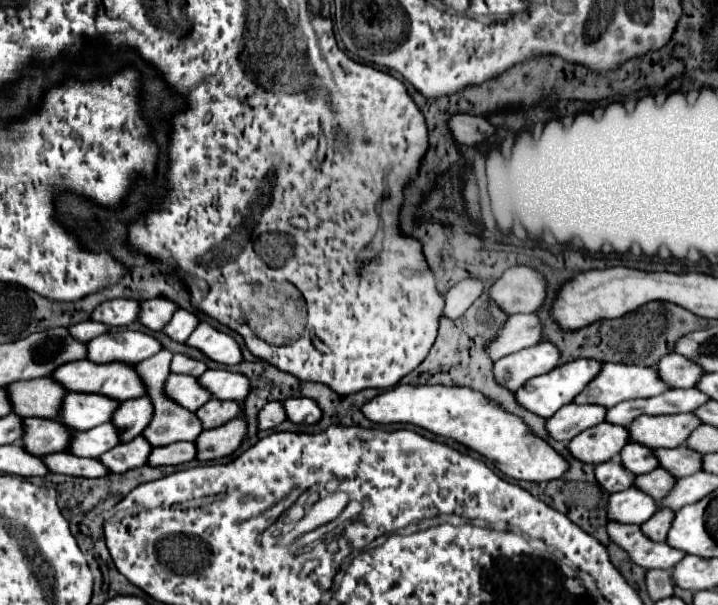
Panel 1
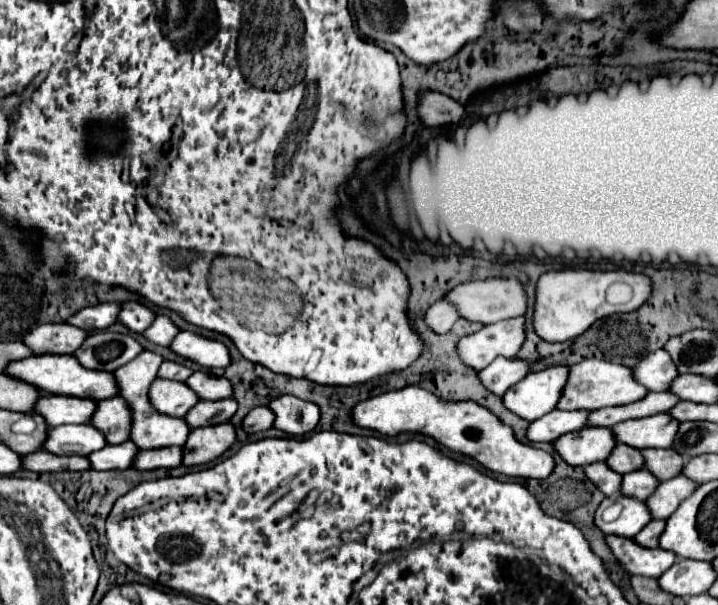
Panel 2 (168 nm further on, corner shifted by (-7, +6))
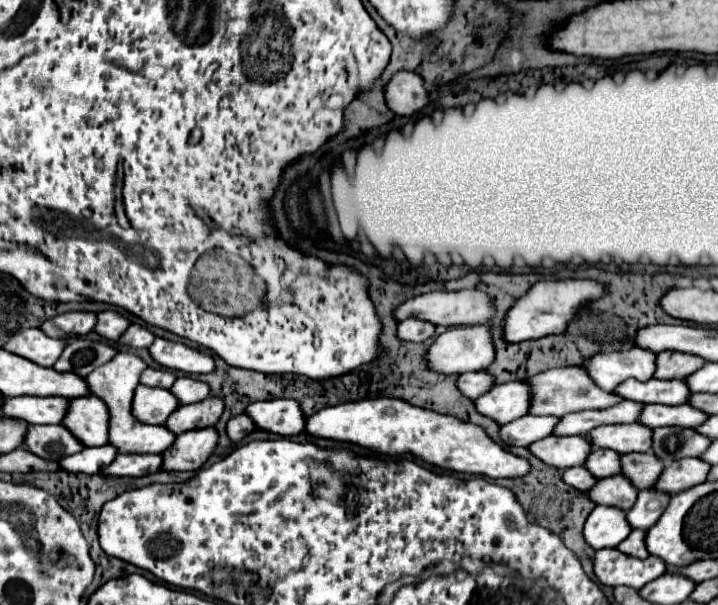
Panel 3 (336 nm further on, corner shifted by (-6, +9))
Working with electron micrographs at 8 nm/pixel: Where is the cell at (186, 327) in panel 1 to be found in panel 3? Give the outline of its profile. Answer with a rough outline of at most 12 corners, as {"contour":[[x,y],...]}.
{"contour":[[131,324],[119,344],[131,348],[149,348],[153,334]]}

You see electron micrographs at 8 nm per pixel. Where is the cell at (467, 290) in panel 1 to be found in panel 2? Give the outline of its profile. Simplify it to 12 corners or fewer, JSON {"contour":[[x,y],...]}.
{"contour":[[438,299],[426,311],[426,323],[446,333],[460,319],[456,305]]}

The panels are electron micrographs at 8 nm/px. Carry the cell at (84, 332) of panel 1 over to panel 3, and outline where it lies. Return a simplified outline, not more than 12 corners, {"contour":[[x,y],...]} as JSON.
{"contour":[[39,328],[15,334],[7,352],[51,368],[65,348]]}

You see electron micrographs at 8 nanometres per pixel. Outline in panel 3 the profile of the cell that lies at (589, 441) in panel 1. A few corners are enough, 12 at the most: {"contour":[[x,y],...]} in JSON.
{"contour":[[547,436],[529,452],[547,466],[583,466],[583,436]]}

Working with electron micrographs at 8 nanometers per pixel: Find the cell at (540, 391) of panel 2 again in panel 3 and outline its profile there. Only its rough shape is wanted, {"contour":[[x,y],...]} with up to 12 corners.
{"contour":[[527,382],[493,386],[475,410],[501,426],[527,414]]}

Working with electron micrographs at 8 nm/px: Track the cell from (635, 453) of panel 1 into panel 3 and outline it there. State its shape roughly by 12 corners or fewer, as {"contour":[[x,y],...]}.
{"contour":[[591,450],[585,468],[597,478],[619,474],[611,450]]}

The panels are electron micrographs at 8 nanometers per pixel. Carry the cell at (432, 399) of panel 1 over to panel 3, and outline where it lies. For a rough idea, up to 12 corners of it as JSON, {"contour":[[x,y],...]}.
{"contour":[[395,398],[323,408],[313,438],[513,478],[527,460],[483,428]]}

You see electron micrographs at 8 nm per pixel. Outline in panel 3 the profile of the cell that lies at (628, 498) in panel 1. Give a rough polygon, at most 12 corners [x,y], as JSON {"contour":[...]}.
{"contour":[[595,506],[583,538],[593,550],[615,548],[629,536],[623,510]]}

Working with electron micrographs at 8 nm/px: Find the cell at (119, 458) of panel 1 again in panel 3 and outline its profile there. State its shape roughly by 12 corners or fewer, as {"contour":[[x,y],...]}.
{"contour":[[113,446],[85,448],[59,460],[65,472],[97,474],[115,458]]}

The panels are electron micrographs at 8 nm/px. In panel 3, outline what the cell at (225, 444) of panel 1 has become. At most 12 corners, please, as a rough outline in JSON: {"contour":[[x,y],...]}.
{"contour":[[213,428],[183,432],[161,454],[165,472],[199,470],[217,446]]}

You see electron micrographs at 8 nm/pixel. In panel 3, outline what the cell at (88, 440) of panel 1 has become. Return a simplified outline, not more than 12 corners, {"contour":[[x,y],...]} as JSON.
{"contour":[[29,426],[23,446],[59,460],[83,450],[63,426]]}

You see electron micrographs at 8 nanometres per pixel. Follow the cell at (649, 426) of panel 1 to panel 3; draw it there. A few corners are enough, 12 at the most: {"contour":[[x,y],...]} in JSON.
{"contour":[[639,422],[599,426],[593,448],[617,454],[651,450],[651,430]]}

